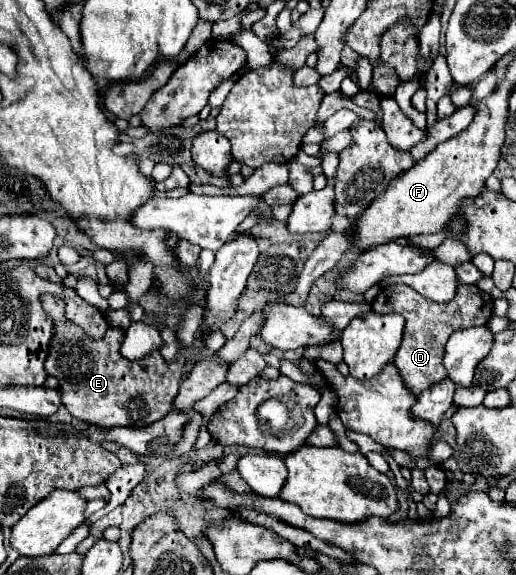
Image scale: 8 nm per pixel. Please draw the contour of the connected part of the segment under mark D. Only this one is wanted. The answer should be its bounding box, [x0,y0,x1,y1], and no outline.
[371,285,493,395]

